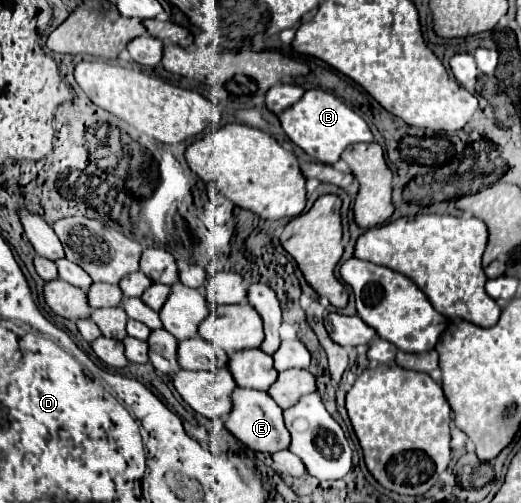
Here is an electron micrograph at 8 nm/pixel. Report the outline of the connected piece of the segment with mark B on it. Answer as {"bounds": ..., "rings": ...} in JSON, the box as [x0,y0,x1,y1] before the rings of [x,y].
{"bounds":[280,89,374,165],"rings":[[[322,89],[306,91],[302,95],[302,101],[298,101],[296,105],[280,113],[280,123],[292,143],[296,143],[316,161],[330,163],[330,165],[334,165],[340,159],[342,151],[348,145],[374,139],[366,121],[360,115],[356,115],[354,110],[339,97],[328,91],[322,91]]]}

